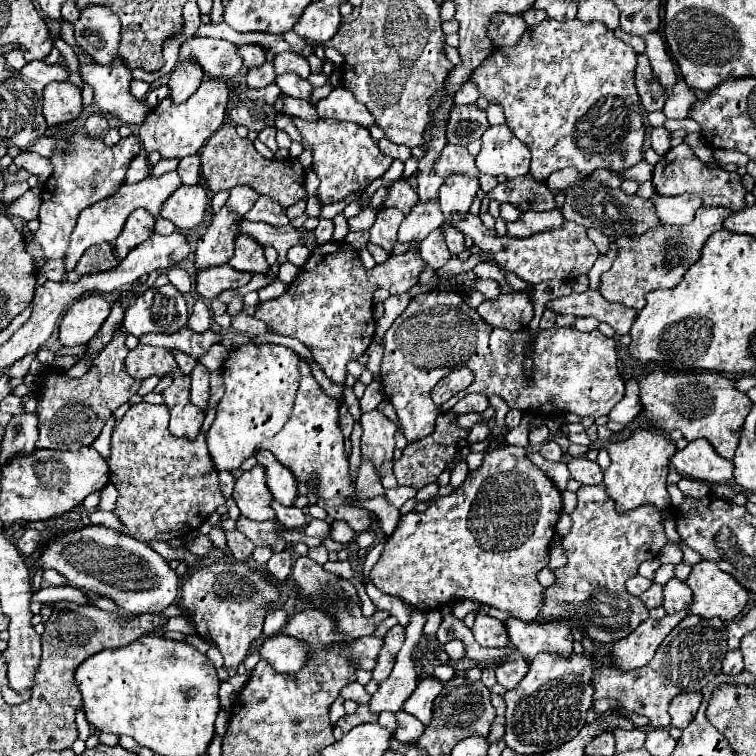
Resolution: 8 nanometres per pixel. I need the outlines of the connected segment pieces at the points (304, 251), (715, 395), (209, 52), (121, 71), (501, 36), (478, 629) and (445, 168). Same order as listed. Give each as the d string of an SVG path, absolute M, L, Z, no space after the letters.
M293 245L293 247L289 249L289 253L287 253L287 259L289 259L293 265L301 267L301 263L307 261L309 253L311 253L311 251L309 251L305 245Z
M655 369L647 373L639 383L639 397L643 405L643 417L649 425L665 431L681 429L687 441L705 437L715 447L715 451L731 459L737 445L739 433L747 413L753 409L753 401L735 389L735 381L725 379L717 373L667 373Z
M193 37L185 41L179 47L179 61L193 61L203 69L205 77L221 81L235 77L243 67L237 45L211 37Z
M79 45L73 47L77 59L79 59L79 69L81 69L81 77L83 81L93 89L93 103L107 113L115 113L121 121L129 123L129 125L141 125L143 117L151 111L147 107L145 101L139 101L135 97L129 95L129 81L131 81L131 69L127 67L127 63L121 57L115 57L109 65L101 65L97 63L93 57L89 57Z
M497 13L487 27L487 37L491 37L497 49L505 49L505 47L515 47L515 43L523 37L525 31L527 23L523 21L521 15Z
M477 613L475 625L471 627L471 631L475 635L475 641L481 647L507 647L509 645L505 623L487 613Z
M447 143L443 147L441 157L433 165L433 171L443 179L453 173L467 173L469 177L477 177L479 173L479 169L475 167L475 157L469 155L465 147L453 143Z

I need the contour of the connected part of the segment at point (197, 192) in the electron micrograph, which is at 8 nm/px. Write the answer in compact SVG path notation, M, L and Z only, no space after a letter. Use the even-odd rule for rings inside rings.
M181 185L161 209L161 217L179 229L193 229L203 223L207 211L207 193L201 185Z

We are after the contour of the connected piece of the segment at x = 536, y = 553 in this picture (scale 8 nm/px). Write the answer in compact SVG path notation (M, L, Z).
M497 445L485 453L483 465L469 471L467 479L451 495L439 497L423 513L409 511L401 515L395 533L387 539L381 559L371 571L371 579L383 593L395 595L423 613L471 599L505 609L517 619L533 621L543 603L537 571L547 567L547 545L555 533L559 515L561 491L553 481L525 457L521 447Z

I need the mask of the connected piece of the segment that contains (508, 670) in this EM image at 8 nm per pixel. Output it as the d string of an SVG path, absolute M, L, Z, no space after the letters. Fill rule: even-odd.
M521 657L499 663L495 669L497 671L497 683L503 685L505 689L513 689L517 685L517 681L523 679L527 669L529 669L529 665L527 665L527 661L521 661Z

